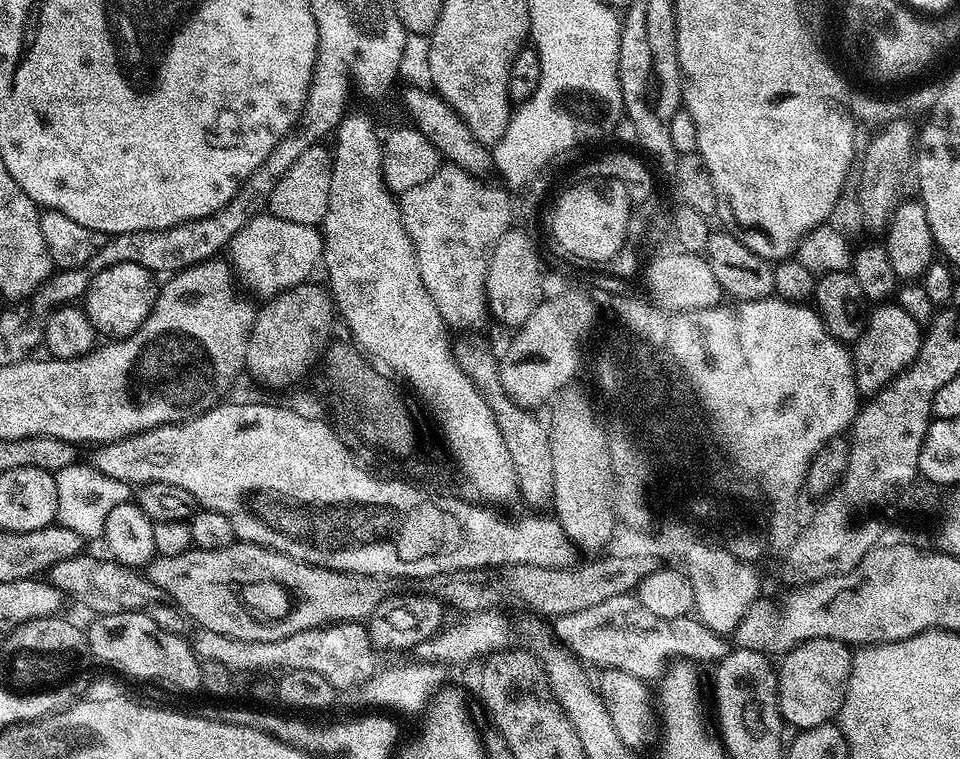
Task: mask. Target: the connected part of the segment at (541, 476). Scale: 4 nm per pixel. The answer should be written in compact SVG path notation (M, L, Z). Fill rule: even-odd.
M466 344L455 351L456 361L463 372L474 382L479 394L490 407L494 414L498 430L502 433L502 440L506 450L510 451L510 458L514 463L514 472L518 476L518 486L523 503L530 506L538 506L543 500L549 501L552 498L553 463L551 449L549 447L548 423L543 417L536 417L529 409L517 406L505 388L501 384L499 361L490 351Z

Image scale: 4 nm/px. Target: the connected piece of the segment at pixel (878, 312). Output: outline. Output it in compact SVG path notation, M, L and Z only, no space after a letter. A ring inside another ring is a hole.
M884 302L871 309L867 317L864 333L855 341L851 349L852 369L856 375L856 391L861 397L871 398L896 379L904 369L914 362L920 349L922 324L915 320L904 308L893 302Z

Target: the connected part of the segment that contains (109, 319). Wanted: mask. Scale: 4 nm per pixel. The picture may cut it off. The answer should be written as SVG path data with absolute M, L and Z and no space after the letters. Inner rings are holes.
M118 264L97 271L88 281L88 290L82 297L88 324L104 335L104 338L123 338L134 334L150 314L156 301L158 280L152 272L140 265Z

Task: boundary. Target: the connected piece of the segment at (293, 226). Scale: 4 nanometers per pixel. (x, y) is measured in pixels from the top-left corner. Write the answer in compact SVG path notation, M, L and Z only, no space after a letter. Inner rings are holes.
M256 214L233 237L231 250L230 268L235 279L239 283L241 280L250 291L264 296L260 298L271 298L311 277L308 275L318 268L324 255L324 237L319 227L286 222L271 214Z

